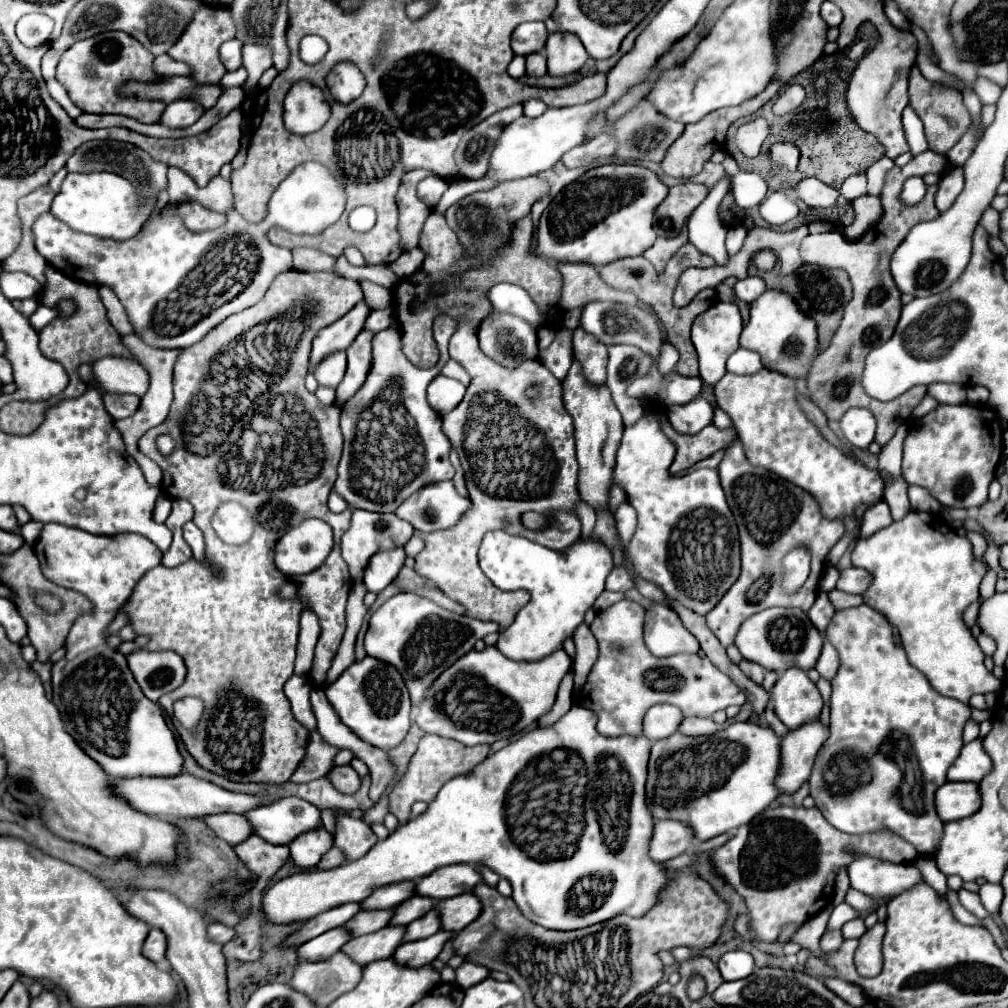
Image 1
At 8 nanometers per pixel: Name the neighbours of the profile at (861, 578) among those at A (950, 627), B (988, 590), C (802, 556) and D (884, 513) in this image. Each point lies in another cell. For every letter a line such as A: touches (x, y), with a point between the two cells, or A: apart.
A: touches (868, 573)
B: apart
C: apart
D: apart

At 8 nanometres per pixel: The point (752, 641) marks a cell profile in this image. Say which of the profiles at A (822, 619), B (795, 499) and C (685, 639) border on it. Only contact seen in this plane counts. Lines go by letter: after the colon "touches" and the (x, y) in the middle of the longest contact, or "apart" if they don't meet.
A: touches (813, 623)
B: touches (767, 609)
C: apart

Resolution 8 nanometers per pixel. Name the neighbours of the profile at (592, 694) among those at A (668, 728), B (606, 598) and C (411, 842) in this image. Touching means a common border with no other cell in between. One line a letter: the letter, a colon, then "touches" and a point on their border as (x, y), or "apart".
A: touches (661, 703)
B: touches (611, 605)
C: touches (597, 721)

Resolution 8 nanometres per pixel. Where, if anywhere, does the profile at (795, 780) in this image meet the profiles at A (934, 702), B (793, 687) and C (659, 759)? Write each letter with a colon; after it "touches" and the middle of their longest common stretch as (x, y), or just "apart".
A: touches (817, 753)
B: touches (802, 725)
C: touches (778, 768)

